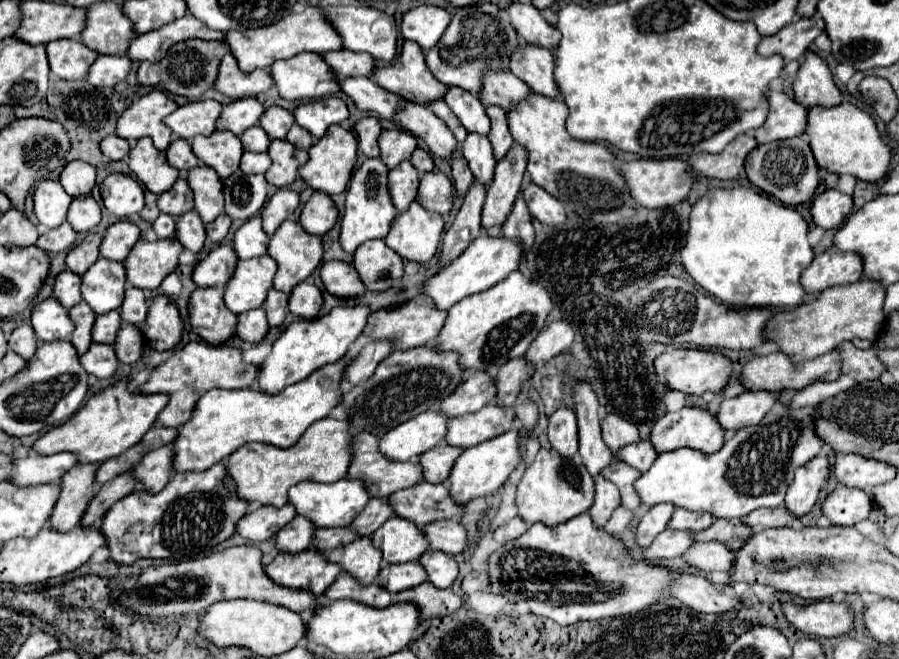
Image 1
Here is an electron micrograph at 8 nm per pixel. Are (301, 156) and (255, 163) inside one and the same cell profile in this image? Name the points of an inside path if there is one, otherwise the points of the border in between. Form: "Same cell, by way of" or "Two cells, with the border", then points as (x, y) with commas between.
Two cells, with the border (265, 173), (268, 171), (268, 168), (270, 168), (270, 166), (272, 165), (271, 158), (270, 156), (268, 156), (267, 152)

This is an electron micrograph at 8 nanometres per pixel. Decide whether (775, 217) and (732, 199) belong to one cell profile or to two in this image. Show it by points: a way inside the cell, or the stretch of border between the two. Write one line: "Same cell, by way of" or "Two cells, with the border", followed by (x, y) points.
Same cell, by way of (753, 217)

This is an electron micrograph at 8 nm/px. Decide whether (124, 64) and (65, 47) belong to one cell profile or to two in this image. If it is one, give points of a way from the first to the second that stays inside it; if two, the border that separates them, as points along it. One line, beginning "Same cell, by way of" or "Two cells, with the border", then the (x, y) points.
Two cells, with the border (85, 81), (86, 76), (88, 76), (89, 69), (92, 67), (92, 64), (94, 64), (94, 62), (96, 61), (97, 55)

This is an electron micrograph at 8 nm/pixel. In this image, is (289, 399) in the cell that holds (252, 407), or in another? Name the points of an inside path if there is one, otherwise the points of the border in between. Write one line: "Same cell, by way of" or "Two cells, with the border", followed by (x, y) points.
Same cell, by way of (271, 407)

